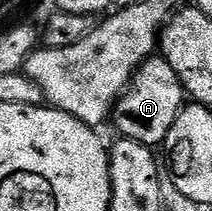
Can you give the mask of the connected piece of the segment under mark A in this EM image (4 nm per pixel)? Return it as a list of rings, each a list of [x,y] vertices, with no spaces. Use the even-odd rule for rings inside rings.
[[[162,56],[147,58],[132,77],[128,89],[116,102],[114,123],[117,135],[143,146],[159,147],[166,140],[170,128],[174,128],[174,120],[178,120],[185,105],[186,95],[183,84],[178,80],[178,72],[174,72],[174,68],[170,68]]]

